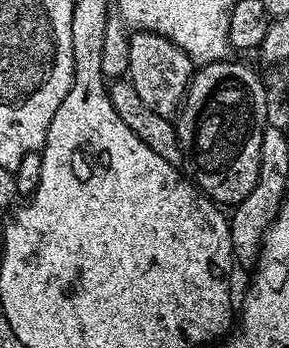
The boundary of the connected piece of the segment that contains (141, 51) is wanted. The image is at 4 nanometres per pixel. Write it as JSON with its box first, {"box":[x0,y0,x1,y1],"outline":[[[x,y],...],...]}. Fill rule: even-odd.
{"box":[128,30,195,119],"outline":[[[140,30],[130,34],[128,48],[128,80],[136,88],[140,100],[152,108],[152,112],[160,112],[160,116],[173,119],[177,115],[190,80],[194,77],[195,63],[172,40],[154,34],[150,30]]]}

